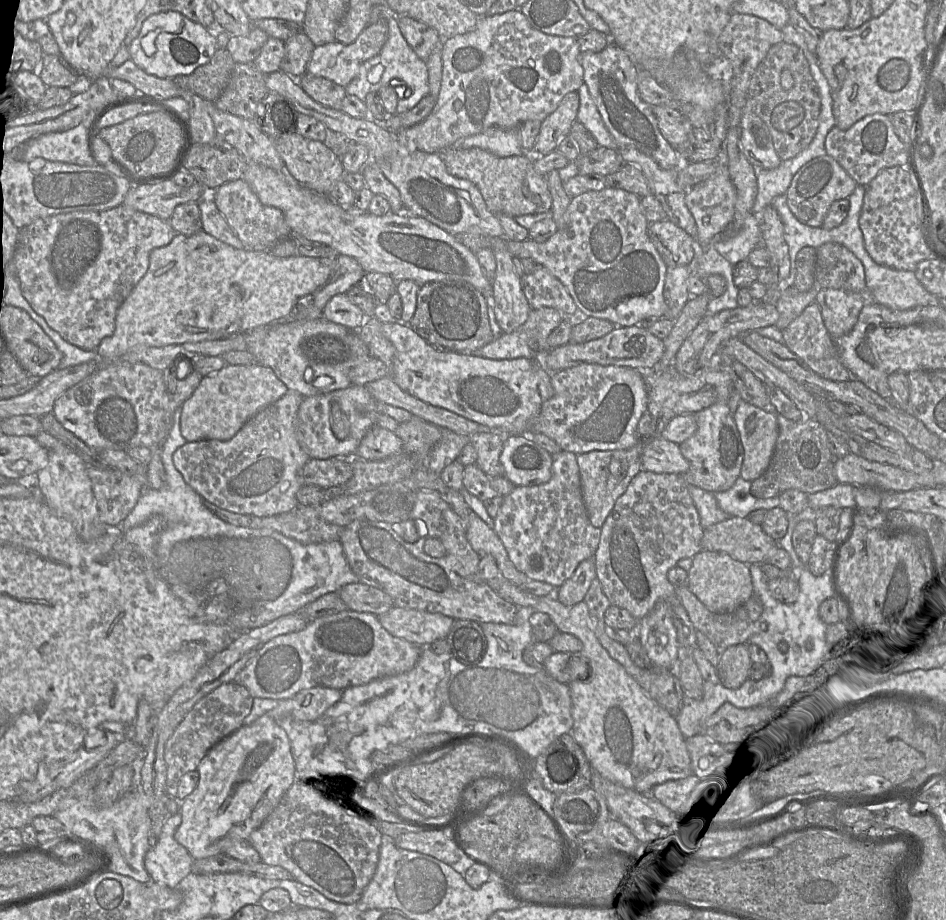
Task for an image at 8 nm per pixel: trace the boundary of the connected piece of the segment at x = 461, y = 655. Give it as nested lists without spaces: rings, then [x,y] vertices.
[[[467,619],[454,620],[445,640],[450,652],[461,663],[478,662],[486,648],[481,624]]]

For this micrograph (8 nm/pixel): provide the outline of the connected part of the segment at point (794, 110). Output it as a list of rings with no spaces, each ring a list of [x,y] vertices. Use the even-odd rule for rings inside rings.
[[[782,41],[769,49],[751,76],[747,105],[767,126],[774,149],[782,161],[797,156],[809,146],[819,125],[821,98],[810,64],[799,47]],[[784,69],[790,70],[794,78],[793,87],[789,90],[781,86],[780,75]]]

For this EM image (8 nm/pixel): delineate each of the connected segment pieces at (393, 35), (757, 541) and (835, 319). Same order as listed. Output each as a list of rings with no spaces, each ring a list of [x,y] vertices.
[[[389,12],[385,16],[388,23],[386,43],[376,56],[362,64],[358,75],[344,88],[348,95],[356,96],[365,102],[368,93],[378,92],[386,85],[401,86],[404,97],[398,100],[396,109],[396,114],[401,114],[414,108],[424,96],[429,94],[428,68],[426,61],[417,56],[402,35],[397,16]]]
[[[730,517],[703,532],[702,550],[722,552],[744,564],[761,564],[779,547],[761,525]]]
[[[819,289],[816,303],[820,306],[825,327],[834,341],[853,329],[868,300],[868,294],[841,289]]]

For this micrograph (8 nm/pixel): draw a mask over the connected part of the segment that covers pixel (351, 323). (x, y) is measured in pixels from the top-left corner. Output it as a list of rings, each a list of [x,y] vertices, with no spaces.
[[[347,294],[333,296],[322,312],[322,318],[325,320],[343,325],[350,330],[362,325],[366,317],[363,311],[349,300]]]

